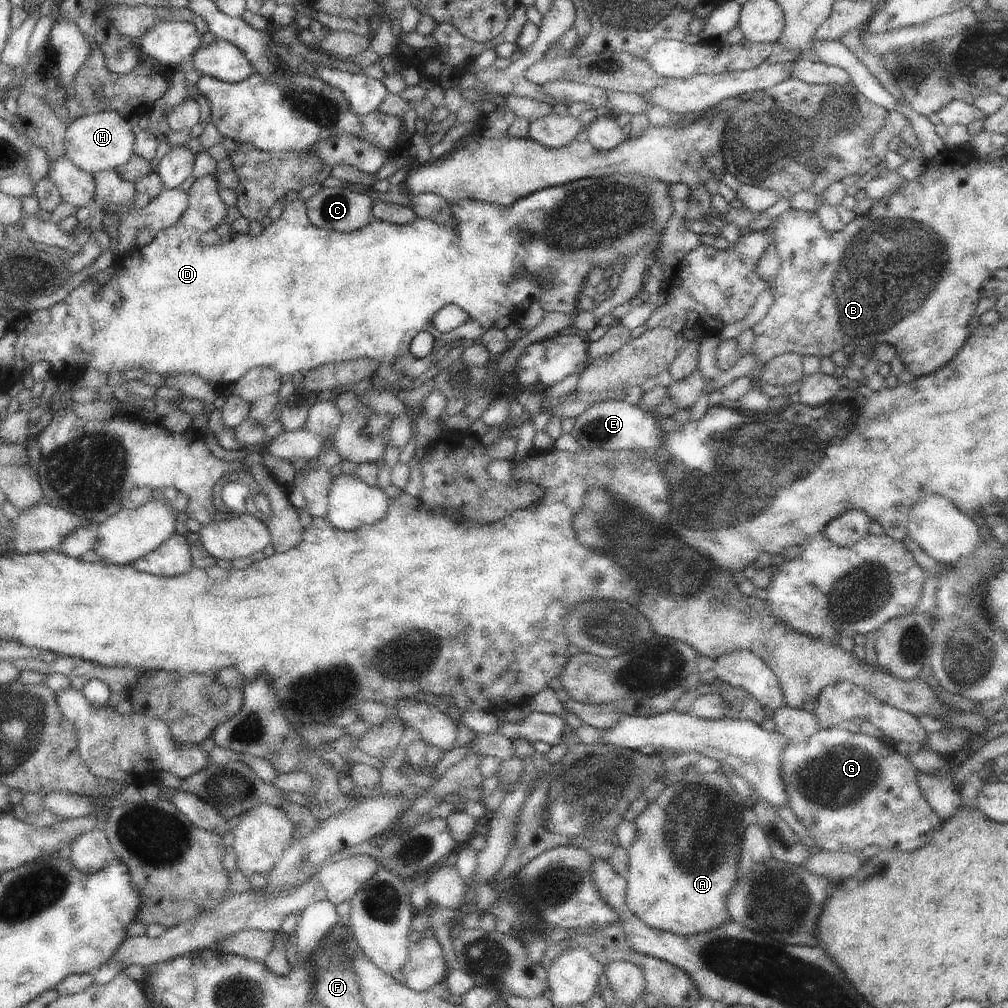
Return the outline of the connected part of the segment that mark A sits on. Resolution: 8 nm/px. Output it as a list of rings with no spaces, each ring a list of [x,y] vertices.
[[[688,768],[684,776],[668,784],[633,820],[637,833],[628,851],[628,908],[647,925],[662,932],[690,936],[713,931],[729,920],[728,892],[735,886],[742,860],[742,840],[746,832],[746,804],[720,771],[699,773]]]

